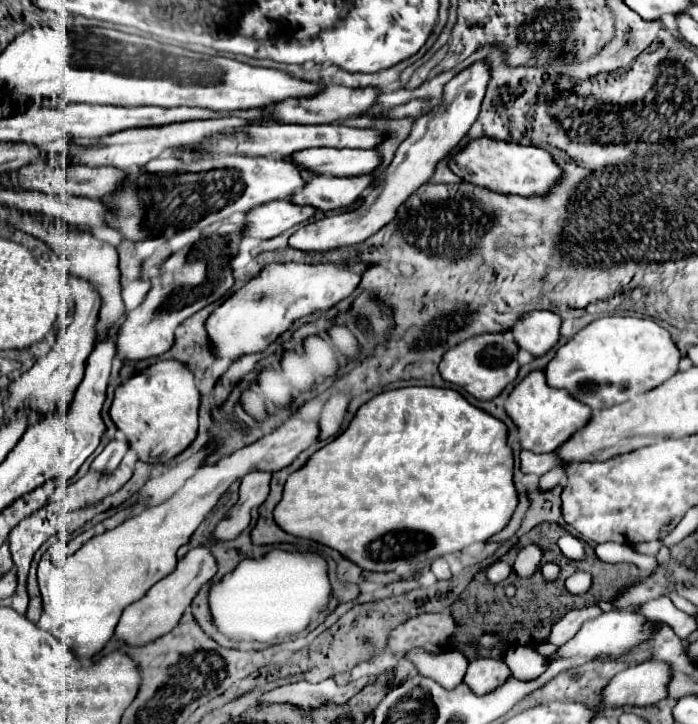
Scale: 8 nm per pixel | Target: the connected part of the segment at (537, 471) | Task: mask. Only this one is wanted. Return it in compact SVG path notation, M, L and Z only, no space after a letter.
M523 450L521 452L521 470L525 474L543 476L551 468L555 468L559 462L561 460L557 458L557 452L549 452L549 454L533 454L529 450Z

